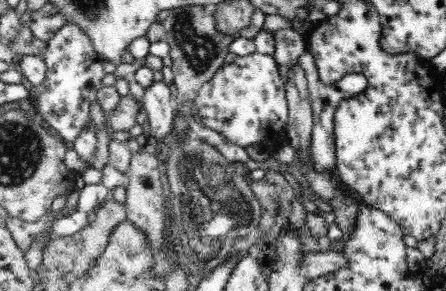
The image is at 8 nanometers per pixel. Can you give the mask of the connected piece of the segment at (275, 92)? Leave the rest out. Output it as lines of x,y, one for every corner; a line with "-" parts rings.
256,52
247,54
246,56
237,56
231,63
222,64
222,66
212,74
212,78
208,79
204,84
202,84
202,86
200,86
200,90
198,90
196,96
194,96
194,116
199,118
204,126
219,133
229,144
238,145
244,149
248,148
248,146
260,146
265,152
267,152
267,154
275,155
278,148
282,148
284,143
289,142
286,133
286,127
289,124
289,108
287,105
288,101
286,99
284,82
285,79
280,75
273,56

